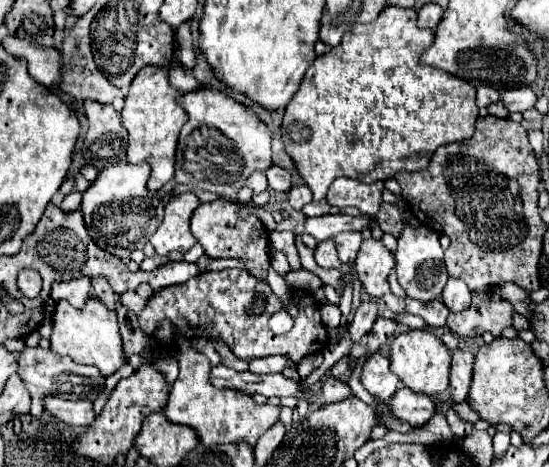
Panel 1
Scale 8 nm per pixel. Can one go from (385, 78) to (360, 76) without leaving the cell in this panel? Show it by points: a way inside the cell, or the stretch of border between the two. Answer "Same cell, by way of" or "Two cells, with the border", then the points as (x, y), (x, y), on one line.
Same cell, by way of (372, 78)

